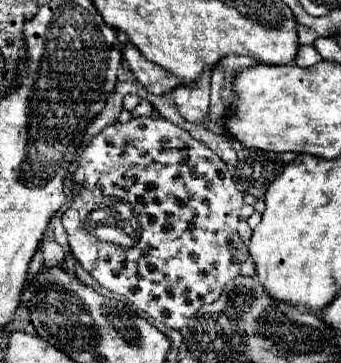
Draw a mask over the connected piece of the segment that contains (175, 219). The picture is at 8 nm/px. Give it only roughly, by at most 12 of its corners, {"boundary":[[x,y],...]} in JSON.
{"boundary":[[164,117],[104,127],[60,217],[182,331],[240,273],[244,195]]}

